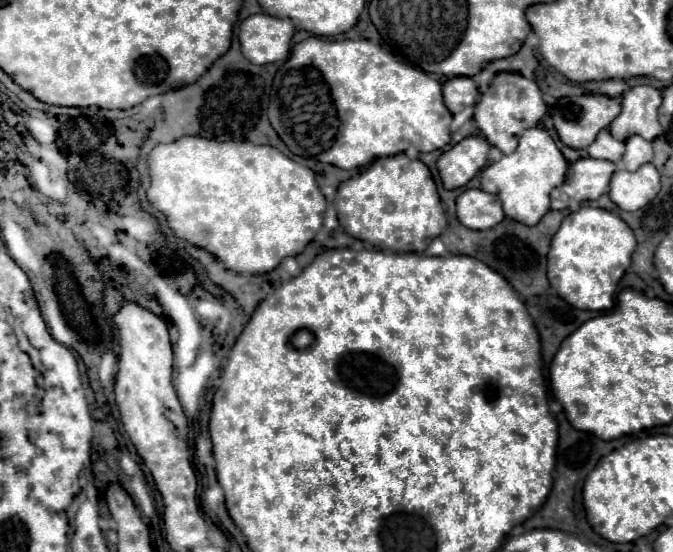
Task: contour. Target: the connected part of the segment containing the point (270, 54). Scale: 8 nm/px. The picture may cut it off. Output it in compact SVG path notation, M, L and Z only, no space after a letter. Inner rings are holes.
M266 13L250 15L240 23L240 45L244 57L254 65L282 61L290 53L294 25Z

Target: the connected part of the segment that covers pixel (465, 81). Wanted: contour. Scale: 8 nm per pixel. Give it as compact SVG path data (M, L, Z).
M452 77L442 85L442 95L448 111L460 113L464 107L474 105L478 97L478 89L470 77Z

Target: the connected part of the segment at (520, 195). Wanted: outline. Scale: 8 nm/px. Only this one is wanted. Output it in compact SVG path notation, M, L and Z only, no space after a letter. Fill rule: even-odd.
M532 127L522 133L518 149L514 153L504 155L500 161L486 167L486 187L484 171L480 173L480 177L482 189L500 197L506 217L524 225L536 225L544 217L544 213L550 211L550 191L564 181L566 169L568 161L556 147L554 139L542 127Z

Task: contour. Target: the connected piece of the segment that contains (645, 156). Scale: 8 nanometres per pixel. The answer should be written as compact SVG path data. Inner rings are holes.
M632 135L626 139L626 153L622 157L622 167L628 171L636 171L640 165L652 161L652 143L642 139L640 135Z

